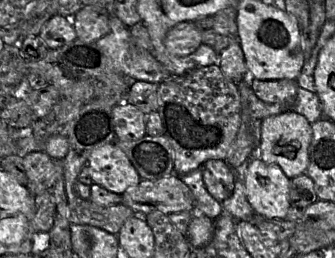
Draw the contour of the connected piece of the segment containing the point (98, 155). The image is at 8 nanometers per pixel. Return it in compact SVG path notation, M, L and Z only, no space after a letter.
M114 143L95 148L85 165L95 184L117 194L123 195L141 180L127 155Z

